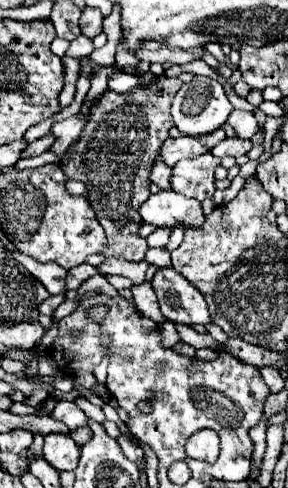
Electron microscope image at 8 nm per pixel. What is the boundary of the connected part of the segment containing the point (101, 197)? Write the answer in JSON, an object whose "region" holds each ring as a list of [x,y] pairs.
{"region":[[[157,78],[153,86],[135,88],[129,94],[107,90],[99,104],[91,110],[91,118],[83,130],[79,144],[73,146],[63,164],[67,178],[79,180],[87,188],[87,200],[105,230],[107,246],[103,256],[121,256],[129,262],[145,258],[147,240],[139,236],[139,204],[149,196],[149,176],[163,140],[173,126],[171,102],[181,88],[177,78]]]}

